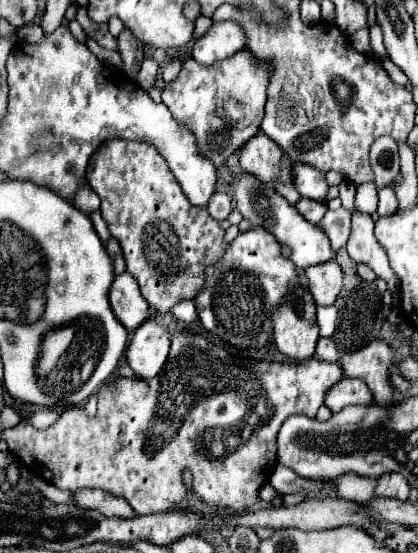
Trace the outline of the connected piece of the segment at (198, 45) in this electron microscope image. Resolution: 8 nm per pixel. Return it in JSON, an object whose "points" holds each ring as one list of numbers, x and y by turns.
{"points":[[215,22,207,34,195,40,193,58,205,66,225,60,245,48,245,32,237,22]]}

